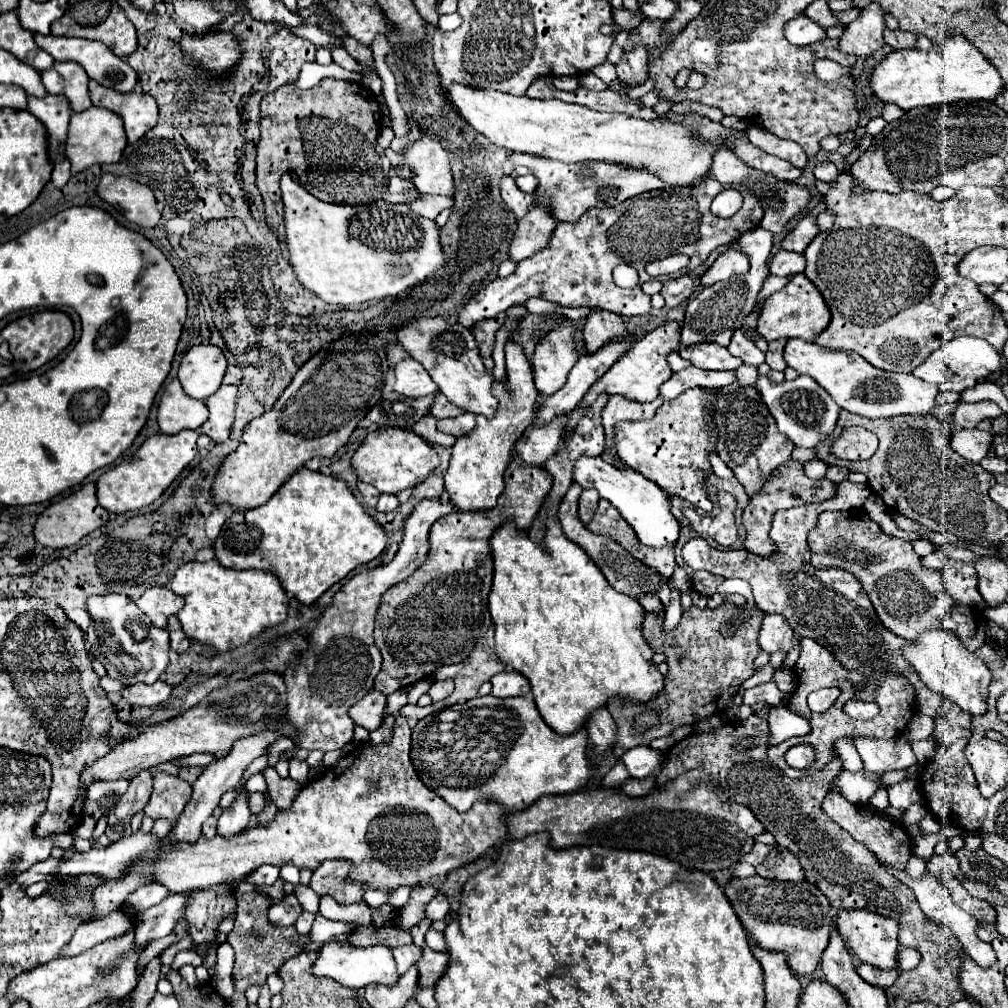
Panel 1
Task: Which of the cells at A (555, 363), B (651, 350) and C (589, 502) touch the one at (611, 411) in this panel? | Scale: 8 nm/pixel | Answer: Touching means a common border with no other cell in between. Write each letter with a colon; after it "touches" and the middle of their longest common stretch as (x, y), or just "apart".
A: apart
B: touches (633, 400)
C: apart

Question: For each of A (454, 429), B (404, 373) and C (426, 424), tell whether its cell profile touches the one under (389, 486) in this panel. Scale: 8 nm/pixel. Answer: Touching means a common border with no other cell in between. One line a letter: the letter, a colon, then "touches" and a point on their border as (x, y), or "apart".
A: apart
B: apart
C: touches (423, 438)

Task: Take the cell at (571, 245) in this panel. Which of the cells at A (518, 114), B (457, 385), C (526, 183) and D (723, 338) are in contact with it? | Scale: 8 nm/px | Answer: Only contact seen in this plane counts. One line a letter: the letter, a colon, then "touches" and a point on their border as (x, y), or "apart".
A: touches (681, 186)
B: touches (464, 325)
C: apart
D: touches (746, 232)

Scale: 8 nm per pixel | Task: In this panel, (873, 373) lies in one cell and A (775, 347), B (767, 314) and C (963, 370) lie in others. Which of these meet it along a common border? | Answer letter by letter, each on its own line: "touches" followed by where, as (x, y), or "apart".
A: touches (783, 353)
B: touches (800, 339)
C: touches (926, 381)

